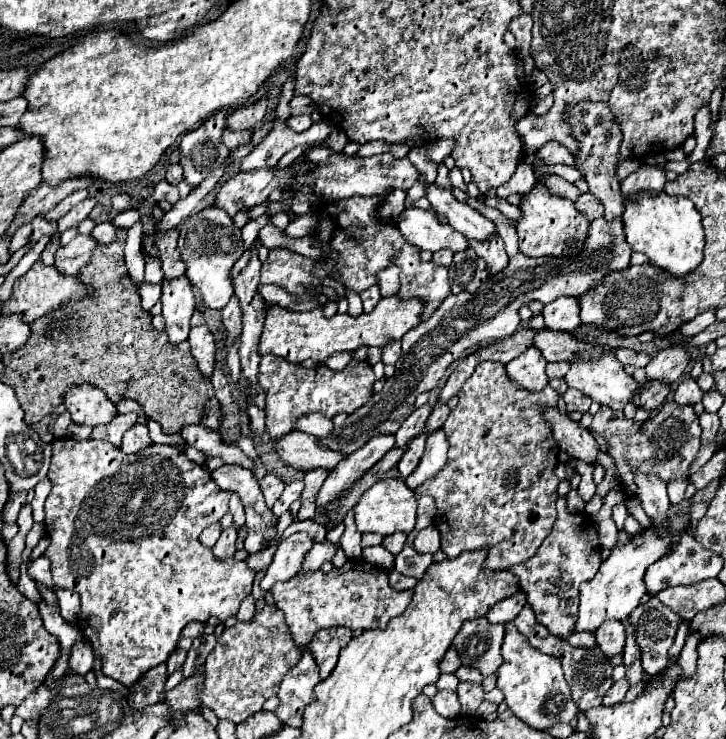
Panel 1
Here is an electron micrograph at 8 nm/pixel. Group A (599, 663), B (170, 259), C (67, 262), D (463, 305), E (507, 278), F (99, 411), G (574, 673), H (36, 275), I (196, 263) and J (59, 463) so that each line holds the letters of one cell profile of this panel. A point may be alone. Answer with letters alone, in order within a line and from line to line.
A G
B
C
D E
F
H
I
J

